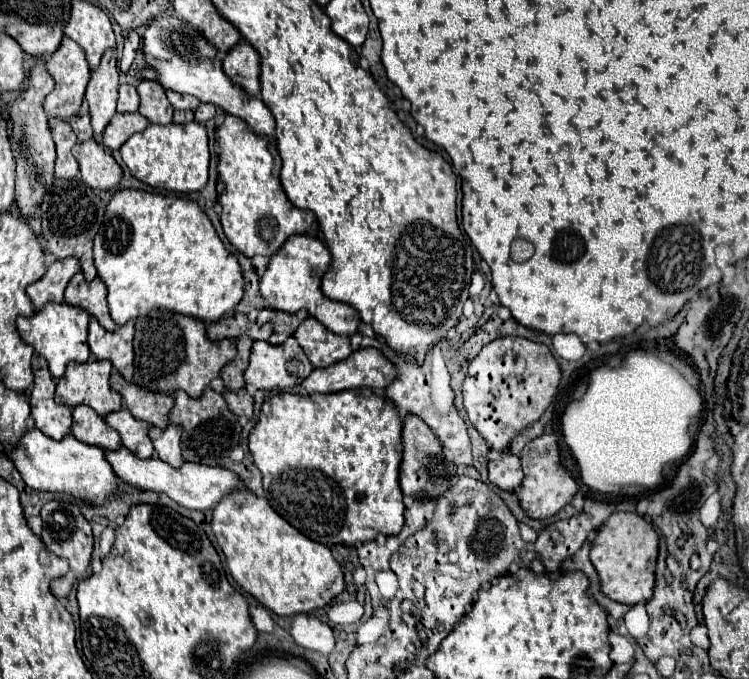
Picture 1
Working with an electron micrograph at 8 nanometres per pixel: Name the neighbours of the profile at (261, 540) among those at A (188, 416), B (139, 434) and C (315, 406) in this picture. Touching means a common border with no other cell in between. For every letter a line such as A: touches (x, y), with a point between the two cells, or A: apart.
A: apart
B: apart
C: touches (292, 525)

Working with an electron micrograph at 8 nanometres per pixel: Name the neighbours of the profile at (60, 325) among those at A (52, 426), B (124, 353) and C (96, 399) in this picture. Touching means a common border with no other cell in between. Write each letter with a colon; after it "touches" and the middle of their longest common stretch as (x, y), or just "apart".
A: touches (47, 365)
B: touches (87, 336)
C: touches (73, 361)

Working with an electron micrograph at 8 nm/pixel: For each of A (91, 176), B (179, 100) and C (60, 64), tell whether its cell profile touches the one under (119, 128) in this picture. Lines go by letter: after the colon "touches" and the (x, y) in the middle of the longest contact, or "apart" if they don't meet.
A: touches (105, 146)
B: apart
C: apart

